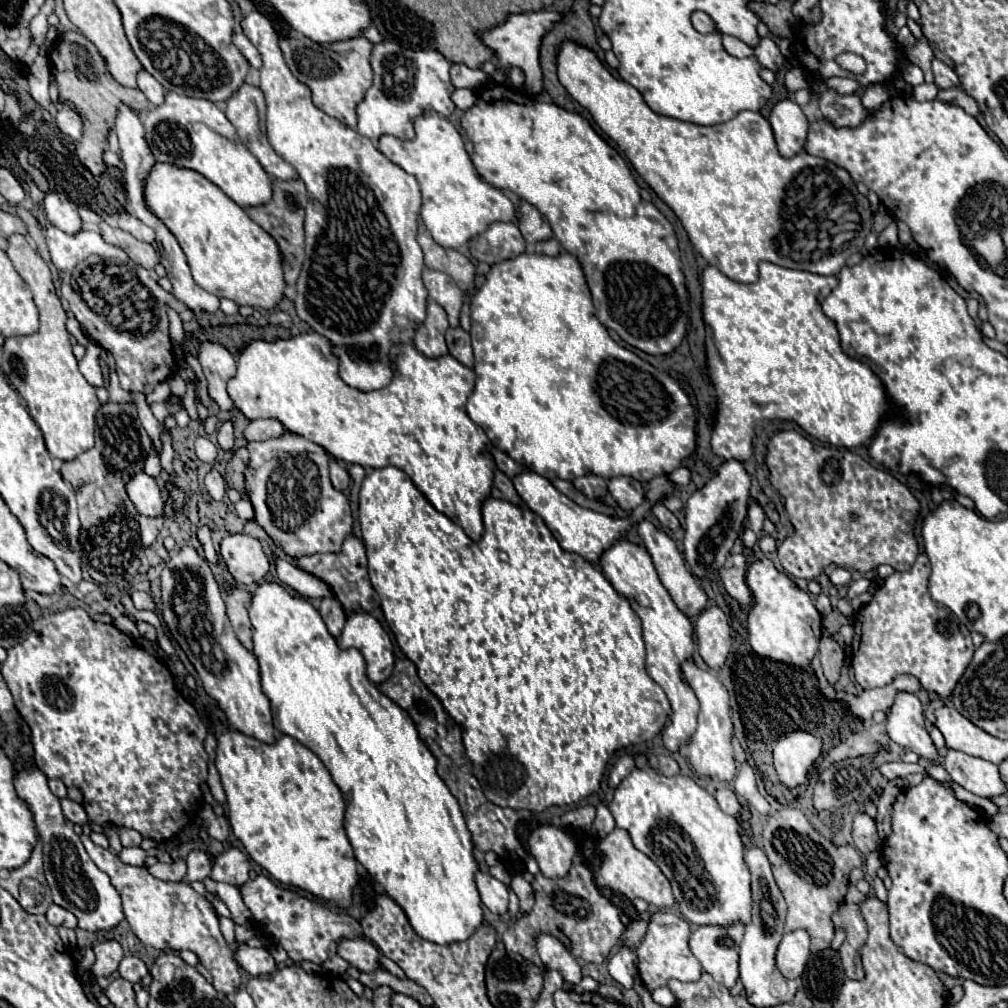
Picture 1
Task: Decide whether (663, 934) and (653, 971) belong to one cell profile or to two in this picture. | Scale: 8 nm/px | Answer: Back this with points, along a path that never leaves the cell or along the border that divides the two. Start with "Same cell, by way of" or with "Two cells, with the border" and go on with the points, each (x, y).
Same cell, by way of (660, 953)

